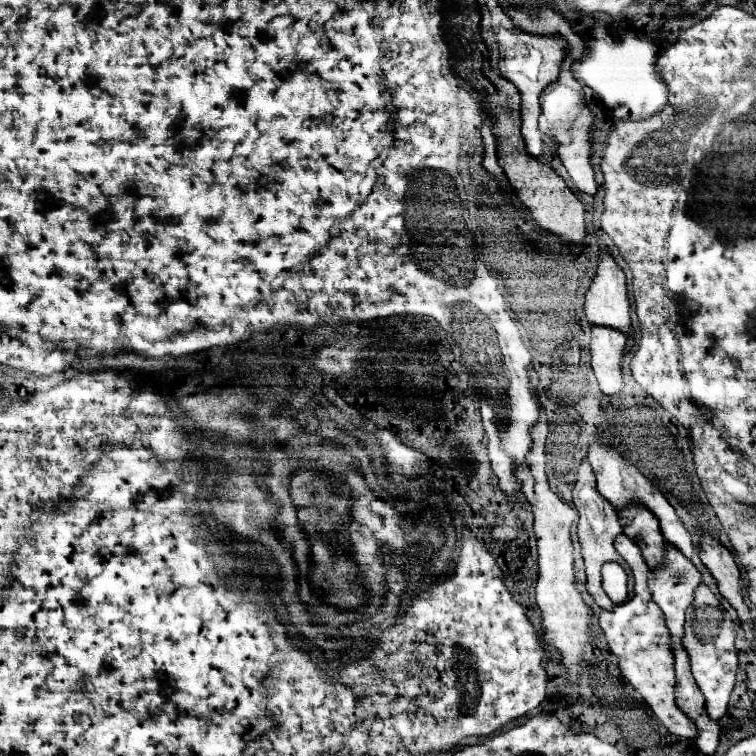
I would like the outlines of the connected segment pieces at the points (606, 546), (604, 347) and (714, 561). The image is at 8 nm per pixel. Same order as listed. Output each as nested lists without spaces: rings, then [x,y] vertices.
[[[582,462],[580,468],[578,468],[578,482],[576,482],[576,488],[574,488],[574,504],[576,504],[576,510],[578,510],[578,538],[580,538],[580,546],[582,546],[582,558],[584,558],[584,564],[586,564],[586,576],[588,576],[588,582],[586,582],[586,590],[590,592],[590,596],[594,598],[594,602],[602,608],[602,610],[610,610],[614,608],[612,600],[604,594],[600,582],[602,582],[602,576],[600,576],[600,568],[602,564],[606,562],[618,562],[626,574],[628,572],[628,564],[618,556],[618,552],[614,550],[614,540],[622,534],[622,526],[620,526],[620,520],[618,520],[618,512],[612,508],[612,504],[598,494],[596,490],[596,480],[594,480],[594,474],[592,474],[592,468],[588,462]]]
[[[594,326],[592,328],[592,370],[598,378],[600,390],[606,396],[616,396],[622,390],[622,358],[626,354],[626,336],[618,330]]]
[[[708,534],[702,536],[700,544],[702,544],[700,560],[706,564],[706,568],[714,576],[720,594],[738,612],[740,624],[742,626],[752,626],[754,618],[750,614],[750,608],[744,604],[744,598],[742,598],[742,580],[740,580],[740,572],[738,572],[738,566],[734,562],[732,554],[718,540],[710,538]]]

